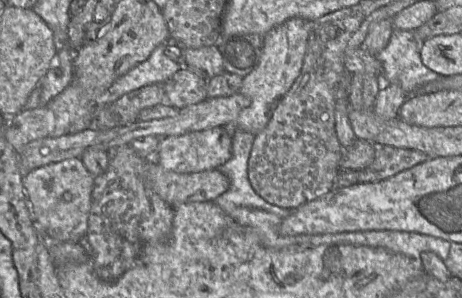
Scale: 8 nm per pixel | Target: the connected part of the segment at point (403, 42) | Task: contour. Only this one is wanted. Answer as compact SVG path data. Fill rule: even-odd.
M393 28L386 47L374 55L382 65L379 79L383 83L397 84L405 94L412 95L422 85L440 78L422 63L420 44L413 31Z

